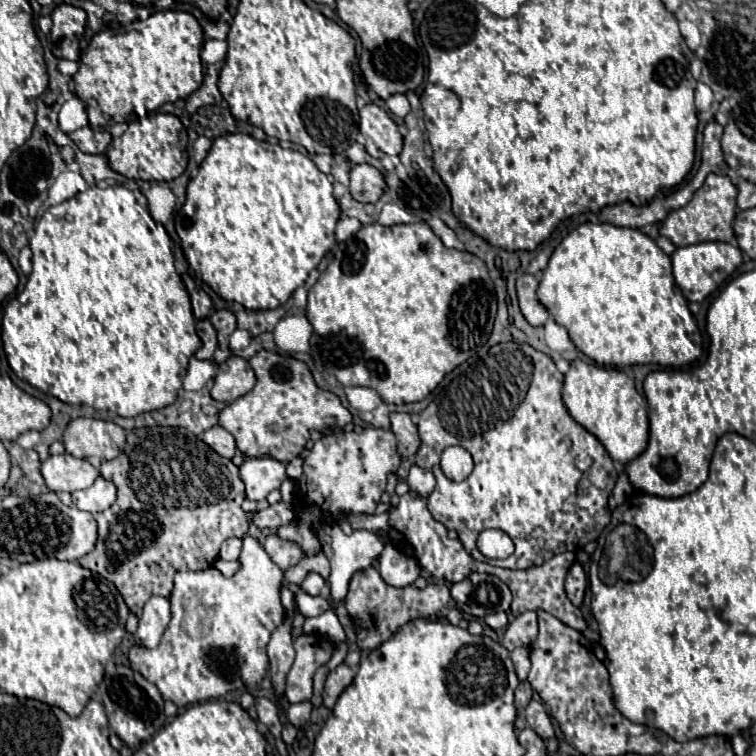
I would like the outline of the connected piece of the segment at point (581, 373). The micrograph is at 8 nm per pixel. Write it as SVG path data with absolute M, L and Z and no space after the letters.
M575 359L565 375L563 401L571 417L603 443L611 459L627 465L645 451L649 439L647 401L637 393L633 379L623 371L597 367L593 363Z

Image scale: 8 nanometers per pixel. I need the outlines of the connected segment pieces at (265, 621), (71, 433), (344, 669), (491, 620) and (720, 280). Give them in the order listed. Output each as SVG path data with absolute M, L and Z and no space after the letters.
M249 535L243 537L243 549L237 561L241 563L237 575L227 579L215 567L207 567L201 571L177 571L173 579L175 587L171 591L171 621L159 645L153 649L133 645L129 649L131 667L139 671L145 679L149 679L153 685L157 685L161 697L165 701L173 701L179 709L211 697L221 697L229 691L253 687L263 681L263 677L267 677L269 659L265 647L269 643L271 633L285 619L285 609L279 599L283 571L271 561L263 545Z
M91 417L73 419L63 431L65 451L73 457L87 459L99 467L105 459L115 459L125 447L125 431L111 423Z
M341 663L335 671L331 671L325 679L325 687L323 687L323 705L327 709L331 709L337 701L337 697L341 695L341 691L353 681L355 671L351 667L347 667L345 663Z
M505 612L488 613L484 617L484 621L494 630L505 629L508 625L508 617Z
M709 241L709 243L695 243L687 247L679 247L671 255L673 263L673 277L679 285L681 293L687 301L703 301L707 295L711 295L719 285L725 283L725 279L741 265L741 251L733 243L721 243L721 241Z

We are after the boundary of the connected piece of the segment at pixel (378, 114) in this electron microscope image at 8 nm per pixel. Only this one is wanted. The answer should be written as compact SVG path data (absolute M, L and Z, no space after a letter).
M369 103L359 109L359 131L365 138L369 155L381 159L383 155L397 157L403 149L403 137L391 117L377 105Z

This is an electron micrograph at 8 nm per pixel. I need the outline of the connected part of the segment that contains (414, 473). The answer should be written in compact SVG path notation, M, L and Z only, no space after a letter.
M417 465L411 467L407 483L409 483L411 491L415 491L421 497L429 497L433 493L433 489L435 489L435 477L433 477L433 473L425 471L425 469L417 467Z

